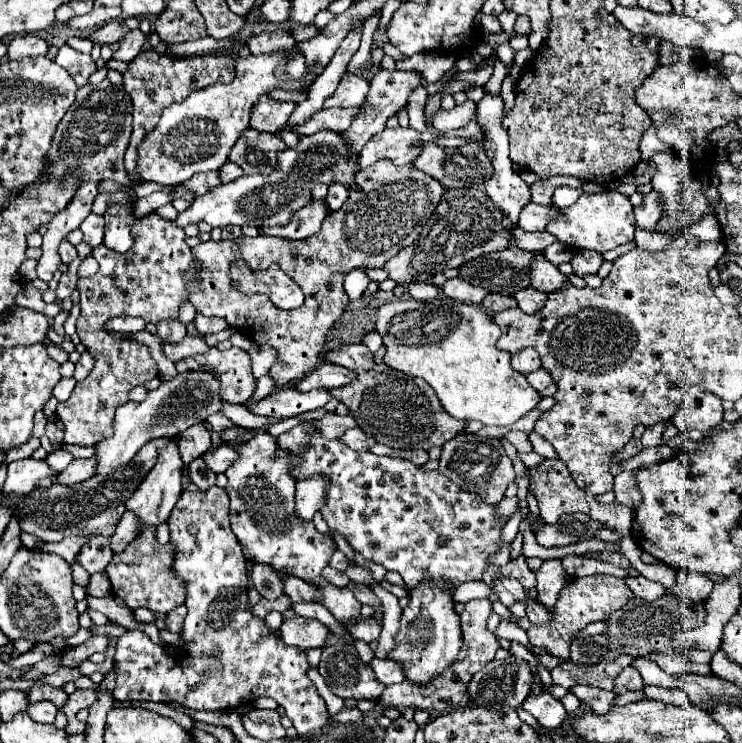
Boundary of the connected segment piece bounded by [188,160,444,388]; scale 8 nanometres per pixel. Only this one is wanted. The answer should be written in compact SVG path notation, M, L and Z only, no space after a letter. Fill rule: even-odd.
M380 160L360 172L356 172L356 182L350 186L350 196L344 202L344 206L336 212L330 212L318 234L306 240L284 240L284 238L270 238L270 236L256 236L256 238L236 238L236 240L208 240L192 248L192 254L196 256L196 262L200 262L200 272L196 282L188 286L188 300L200 310L204 316L216 316L226 320L228 326L238 330L242 336L256 344L270 344L278 350L278 360L270 368L270 376L274 378L276 386L292 386L296 380L302 380L306 374L310 374L316 364L320 362L320 354L326 342L326 332L332 328L332 324L344 314L344 306L349 299L344 294L344 276L352 268L382 268L392 254L398 254L404 246L410 246L418 234L424 228L424 222L432 216L434 206L442 200L444 186L436 182L434 178L426 176L424 172L412 168L412 166L394 166L390 160ZM242 260L252 272L260 272L270 268L272 264L278 264L304 292L304 304L294 310L282 310L270 302L266 294L244 294L236 290L236 286L230 286L228 280L228 268Z

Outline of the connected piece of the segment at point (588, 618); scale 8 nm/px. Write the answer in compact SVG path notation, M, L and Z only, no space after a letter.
M594 574L594 576L586 576L586 578L568 580L566 586L558 594L558 602L554 604L552 622L546 622L544 626L530 626L526 632L528 640L532 646L544 648L546 654L550 654L550 656L570 660L570 644L576 638L576 634L590 622L606 620L612 612L626 606L630 598L632 598L632 592L624 584L624 580L620 580L616 576Z

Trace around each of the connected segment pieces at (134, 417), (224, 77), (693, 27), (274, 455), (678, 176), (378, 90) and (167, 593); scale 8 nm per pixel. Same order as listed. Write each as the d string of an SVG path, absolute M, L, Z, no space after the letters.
M184 372L184 374L176 374L172 380L174 380L174 386L170 382L162 382L158 390L148 392L146 400L142 402L130 400L116 410L114 436L98 442L96 446L98 474L106 476L116 466L130 462L148 440L164 438L164 436L178 436L192 424L204 422L208 414L214 414L222 408L220 382L211 372Z
M148 48L148 50L142 50L134 62L128 64L128 70L124 72L124 90L130 94L132 98L132 104L134 104L134 112L132 112L132 138L130 138L130 144L128 144L128 150L126 150L126 170L128 170L128 176L132 178L132 184L140 184L136 182L136 158L138 158L138 146L140 142L144 142L146 134L154 130L154 126L158 124L160 120L160 112L164 108L168 108L170 104L174 102L182 102L184 98L188 98L188 94L192 94L192 90L202 90L204 86L214 86L214 84L228 84L232 82L234 78L234 60L220 54L204 54L204 56L190 56L190 58L176 58L176 56L170 56L170 54L158 54L156 50Z
M616 6L612 12L620 24L624 24L634 34L644 36L656 36L660 40L672 43L674 46L682 47L690 44L692 38L706 34L706 28L702 24L684 16L684 14L654 14L650 10L644 10L640 6Z
M258 432L252 440L238 444L236 450L240 458L226 470L226 494L230 498L232 532L240 540L246 560L254 564L270 564L274 570L280 570L280 574L292 574L318 586L320 604L328 608L336 620L356 620L362 604L354 594L348 588L336 588L322 578L322 570L336 552L336 542L330 536L320 534L312 522L296 518L296 478L288 474L288 454L280 450L276 438L268 432Z
M656 152L652 156L658 172L652 178L652 188L664 198L664 212L674 212L680 206L682 184L688 178L688 166L672 152Z
M380 68L376 72L376 76L370 82L368 98L364 102L364 108L368 108L368 110L364 110L362 114L358 114L356 120L352 122L352 126L342 134L344 142L348 142L348 146L350 146L350 154L352 156L358 156L360 150L364 148L364 144L372 136L380 134L386 128L386 120L404 106L404 102L412 94L412 90L416 90L422 84L422 78L424 78L424 74L418 72L418 70L384 70L384 68Z
M144 528L128 546L124 552L116 554L114 560L106 566L106 574L112 584L114 596L124 600L124 604L130 610L136 608L148 608L158 614L168 614L176 606L182 606L186 600L186 582L180 580L174 570L174 556L176 548L172 542L158 544L156 540L156 528Z

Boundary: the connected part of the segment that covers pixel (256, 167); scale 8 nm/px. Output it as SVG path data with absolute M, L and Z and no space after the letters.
M248 128L234 144L228 160L236 162L244 174L268 174L276 166L276 154L286 148L276 134L260 134Z

